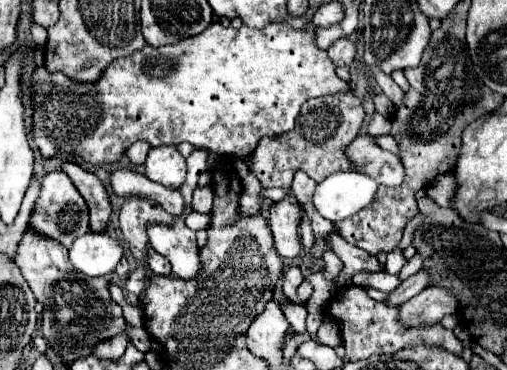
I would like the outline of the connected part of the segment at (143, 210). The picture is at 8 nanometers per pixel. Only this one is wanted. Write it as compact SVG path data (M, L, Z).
M128 197L120 209L120 231L138 261L146 261L148 235L146 223L166 223L170 225L174 217L164 211L158 203L146 201L142 197Z

